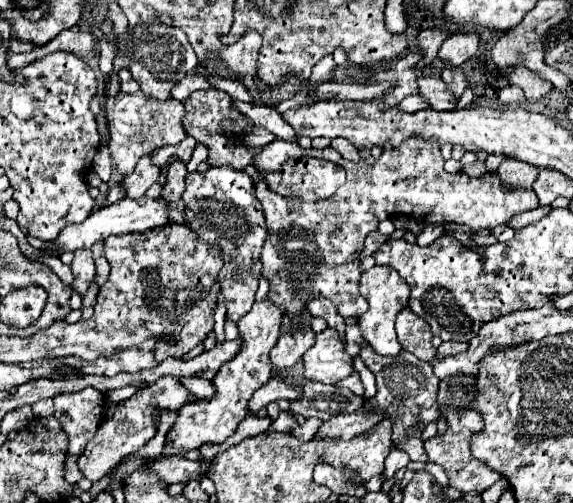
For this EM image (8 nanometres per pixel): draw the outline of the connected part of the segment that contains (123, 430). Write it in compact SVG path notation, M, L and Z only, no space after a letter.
M162 377L152 387L138 389L130 399L120 403L120 407L116 409L112 419L104 421L98 427L98 433L86 445L84 453L78 457L78 467L80 467L82 475L90 477L90 481L94 481L94 483L100 481L108 471L112 471L116 467L116 463L120 459L138 451L140 447L144 447L154 437L154 433L156 433L156 427L154 427L154 421L152 421L154 409L180 409L184 403L190 403L190 401L196 401L196 397L190 395L182 387L182 383L174 377Z

